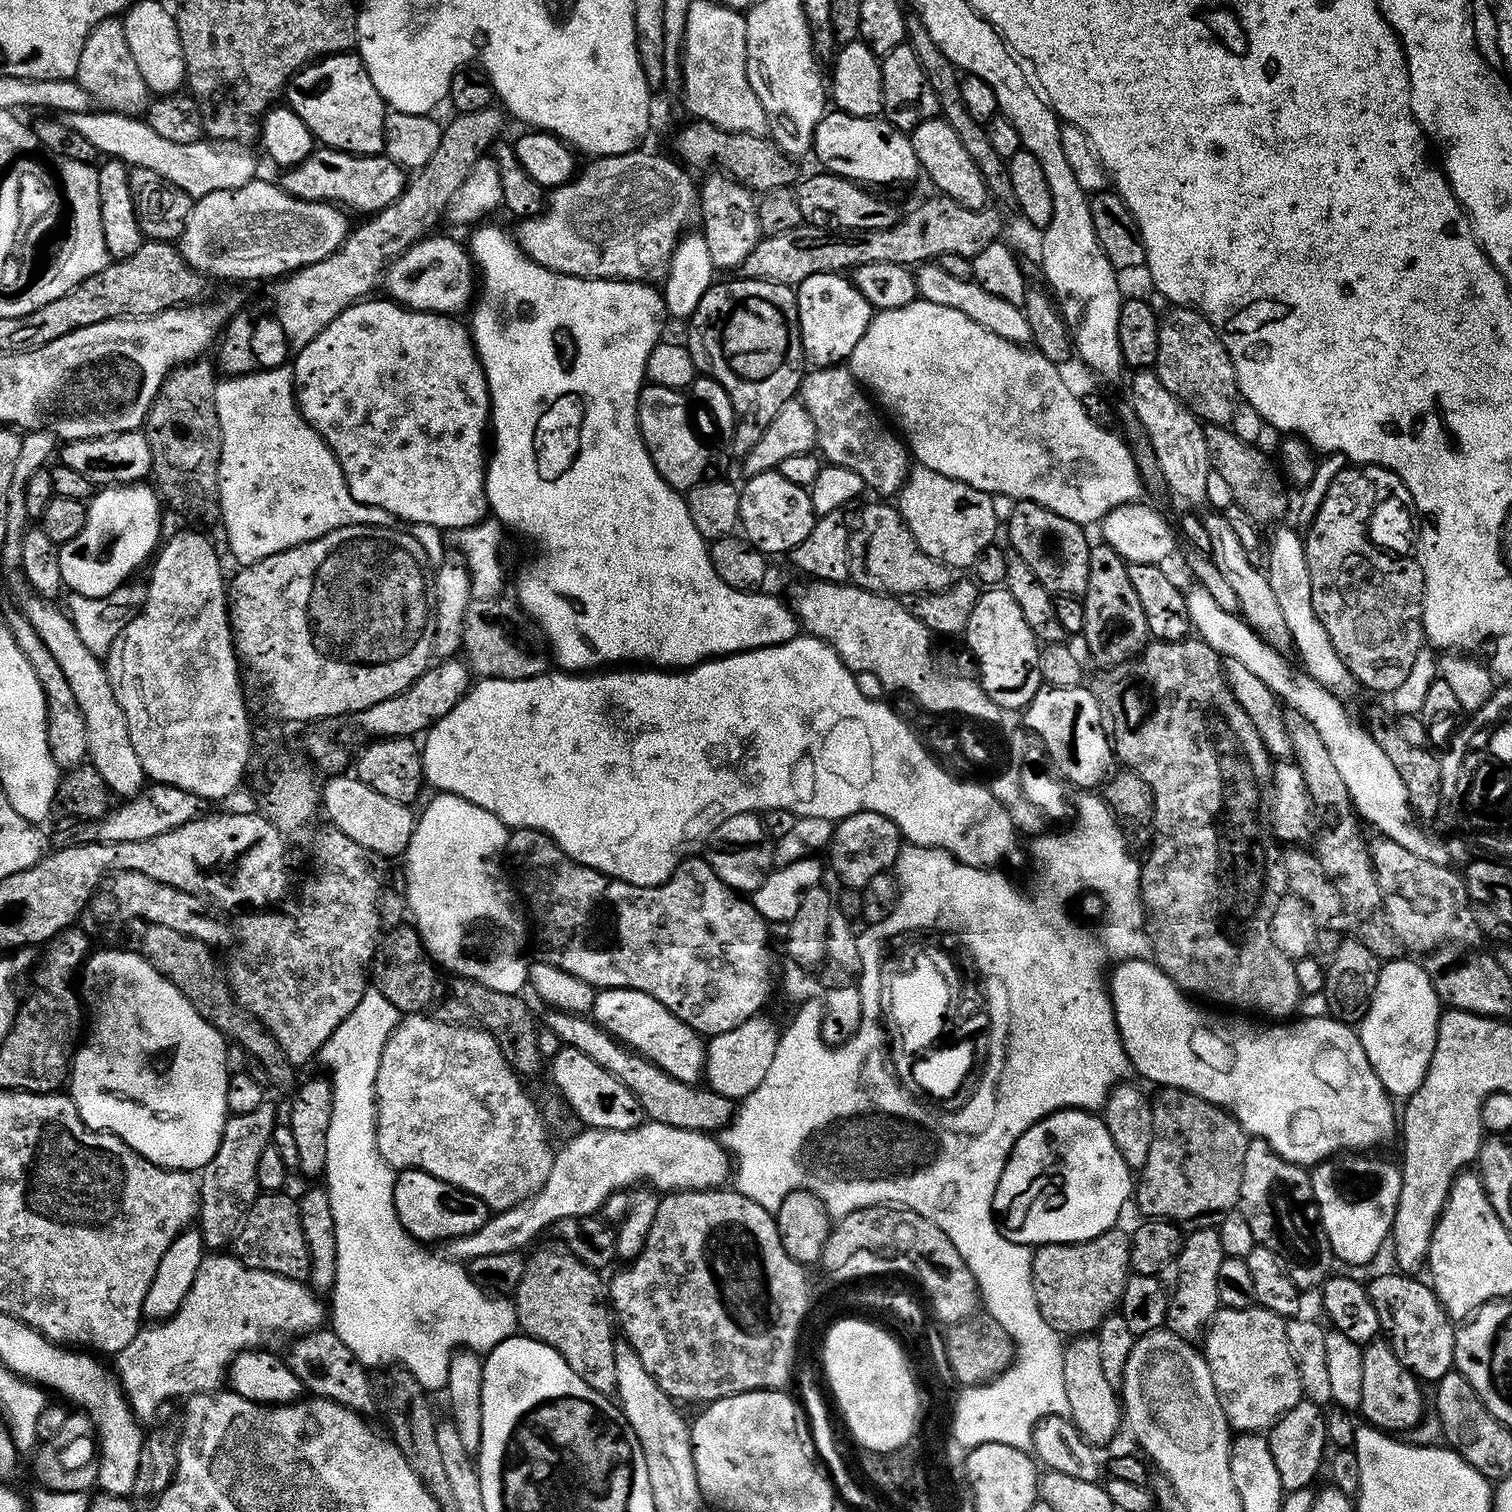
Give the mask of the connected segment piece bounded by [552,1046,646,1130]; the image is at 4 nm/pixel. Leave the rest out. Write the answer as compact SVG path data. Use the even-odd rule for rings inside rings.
M563 1046L557 1047L552 1056L552 1080L558 1091L564 1095L572 1112L581 1120L581 1125L593 1128L609 1128L610 1130L630 1130L645 1123L646 1117L638 1098L622 1086L622 1082L614 1074L602 1070L598 1062L586 1058L582 1050L574 1050Z

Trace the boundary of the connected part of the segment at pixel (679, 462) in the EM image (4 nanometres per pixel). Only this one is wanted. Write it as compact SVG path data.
M645 383L636 403L636 421L640 427L640 437L644 439L646 450L658 474L671 488L684 494L705 479L708 448L692 429L692 420L688 417L689 401L684 401L680 396L683 395L675 388Z

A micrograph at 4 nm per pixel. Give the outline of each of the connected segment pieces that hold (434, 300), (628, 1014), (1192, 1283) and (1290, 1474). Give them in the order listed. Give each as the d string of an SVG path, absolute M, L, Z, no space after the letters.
M429 234L422 240L417 240L401 254L396 256L385 267L382 277L382 288L387 295L405 308L414 308L417 312L438 312L441 314L460 314L473 303L478 292L478 272L474 267L471 251L464 248L452 236L436 236Z
M633 988L599 989L592 1003L590 1016L621 1044L639 1052L648 1060L653 1060L674 1078L684 1080L687 1084L696 1084L701 1079L706 1055L705 1041L699 1032L679 1020L666 1005L650 994Z
M1215 1227L1196 1228L1191 1233L1185 1235L1184 1244L1180 1247L1180 1254L1176 1257L1178 1264L1178 1288L1174 1294L1168 1297L1168 1314L1166 1321L1167 1331L1178 1334L1182 1339L1192 1342L1207 1329L1213 1316L1221 1309L1218 1296L1218 1270L1221 1269L1222 1262L1225 1258L1222 1250L1222 1238Z
M1301 1398L1294 1410L1286 1410L1282 1418L1269 1428L1266 1435L1270 1446L1270 1458L1274 1458L1274 1466L1278 1466L1278 1478L1282 1482L1284 1492L1312 1488L1315 1485L1316 1475L1326 1464L1324 1447L1329 1447L1327 1434L1326 1412L1323 1407L1314 1402Z

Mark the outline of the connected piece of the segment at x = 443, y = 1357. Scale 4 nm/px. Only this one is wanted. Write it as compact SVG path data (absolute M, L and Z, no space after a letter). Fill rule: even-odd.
M370 986L320 1052L320 1058L332 1064L332 1110L327 1127L327 1170L324 1175L324 1187L334 1216L337 1248L335 1284L330 1292L330 1327L365 1367L398 1361L425 1391L440 1392L447 1384L449 1362L454 1352L463 1348L486 1354L508 1336L515 1335L518 1325L515 1303L511 1299L486 1293L463 1263L422 1250L423 1247L398 1222L393 1204L397 1175L382 1158L376 1142L375 1083L385 1042L401 1018L402 1014L394 1004L376 986Z

